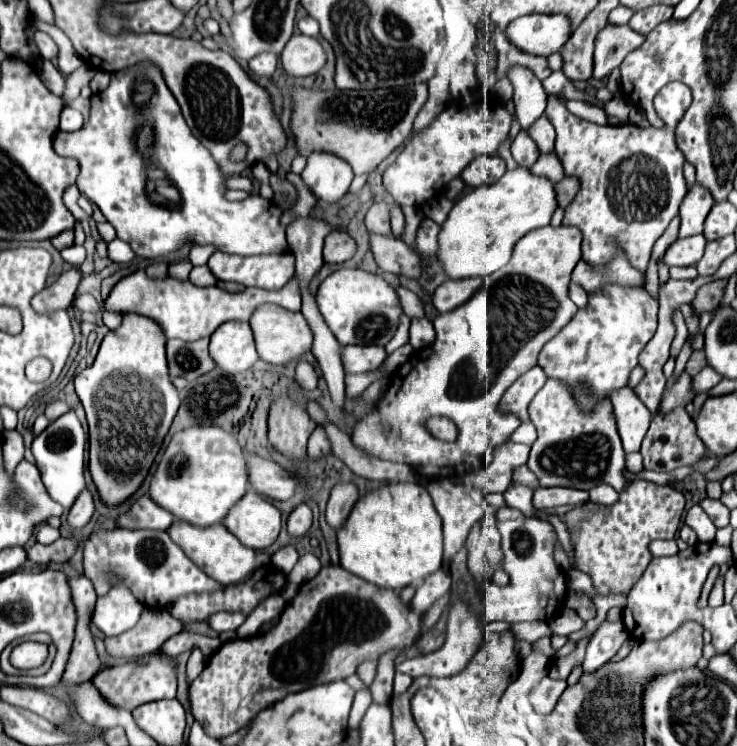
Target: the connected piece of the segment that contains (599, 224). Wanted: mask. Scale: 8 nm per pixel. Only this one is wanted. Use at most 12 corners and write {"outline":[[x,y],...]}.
{"outline":[[548,95],[582,259],[646,271],[688,193],[674,129],[596,125]]}

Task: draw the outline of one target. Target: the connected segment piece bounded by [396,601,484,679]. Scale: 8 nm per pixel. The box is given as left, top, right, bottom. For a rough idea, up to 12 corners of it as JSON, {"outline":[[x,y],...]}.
{"outline":[[468,601],[448,613],[444,645],[398,663],[414,679],[450,677],[484,645]]}

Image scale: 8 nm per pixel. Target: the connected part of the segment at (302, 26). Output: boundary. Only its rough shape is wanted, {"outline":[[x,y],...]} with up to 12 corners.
{"outline":[[302,17],[298,29],[304,35],[318,37],[320,25],[312,17]]}

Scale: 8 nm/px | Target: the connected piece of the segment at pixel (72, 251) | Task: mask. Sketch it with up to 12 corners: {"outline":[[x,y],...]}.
{"outline":[[72,245],[62,251],[64,261],[80,265],[86,257],[84,247]]}

